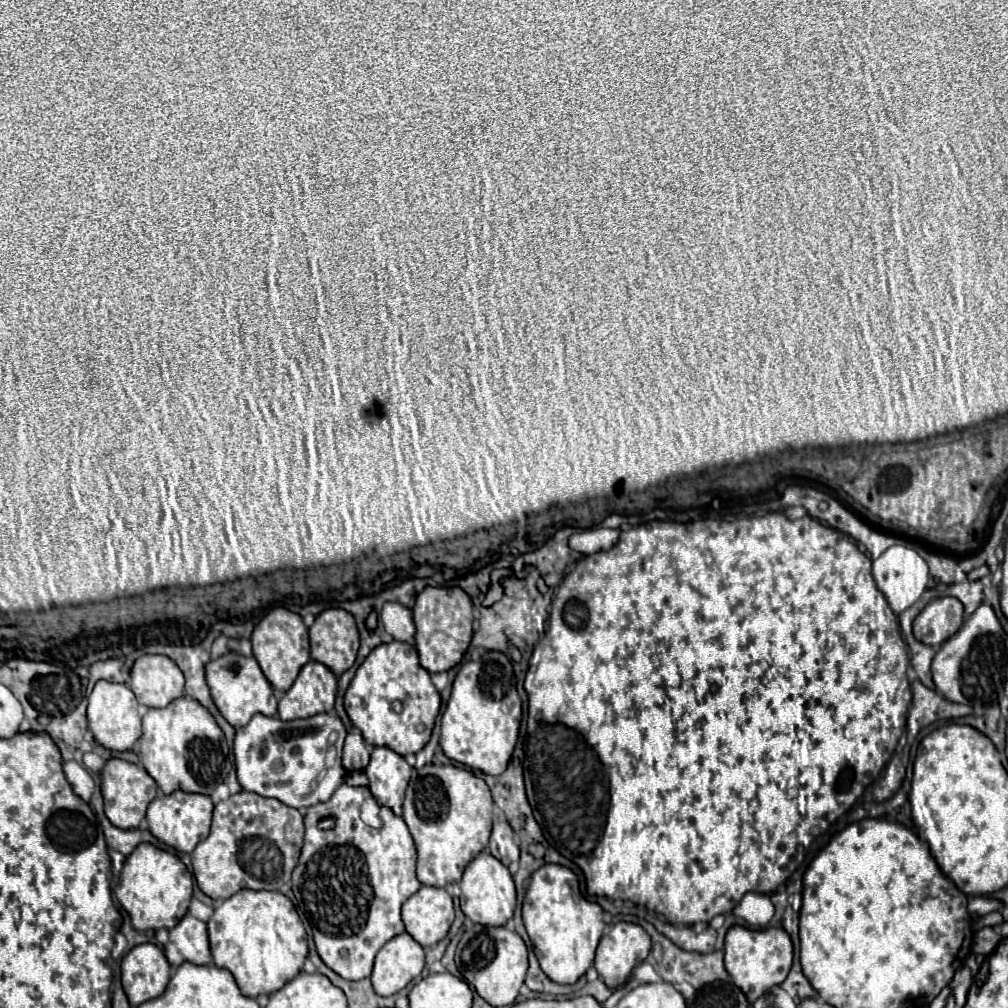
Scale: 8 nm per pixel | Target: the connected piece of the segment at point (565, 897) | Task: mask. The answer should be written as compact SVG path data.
M545 863L531 875L531 883L523 899L523 923L541 969L549 979L563 985L575 983L585 975L605 931L601 905L587 901L579 891L577 875L569 867L557 863Z

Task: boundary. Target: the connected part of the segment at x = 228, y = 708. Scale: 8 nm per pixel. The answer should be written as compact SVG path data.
M227 651L225 655L205 665L205 681L211 689L211 697L217 709L233 727L243 727L243 723L247 723L247 719L251 719L255 711L263 711L263 715L277 715L279 695L263 675L255 657L245 657L235 651Z

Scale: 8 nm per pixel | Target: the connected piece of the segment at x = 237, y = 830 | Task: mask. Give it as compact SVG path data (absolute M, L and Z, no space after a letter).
M239 791L225 801L219 801L213 809L213 825L207 839L203 839L191 853L193 875L199 889L211 899L227 899L241 889L267 889L279 891L291 881L291 871L299 861L299 851L303 847L303 815L301 811L277 801L267 799L251 791Z

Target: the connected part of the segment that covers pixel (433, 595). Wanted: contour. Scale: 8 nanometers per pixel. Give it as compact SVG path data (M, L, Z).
M425 587L415 597L415 647L421 665L429 673L447 671L455 667L467 651L473 635L473 603L461 587Z

